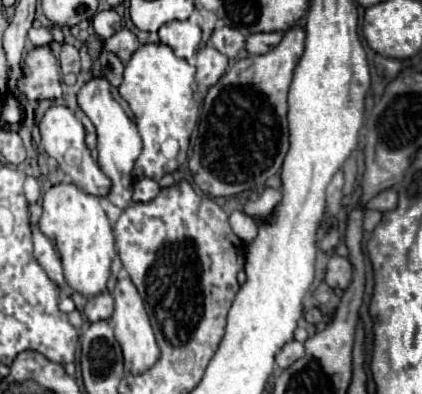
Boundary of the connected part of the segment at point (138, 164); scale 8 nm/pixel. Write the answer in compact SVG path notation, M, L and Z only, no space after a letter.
M143 44L131 60L125 64L123 84L119 94L131 106L137 122L139 136L143 138L143 150L133 166L133 180L151 178L159 182L165 174L175 172L187 161L192 131L197 125L199 107L207 90L197 86L197 54L193 62L177 58L165 44Z

